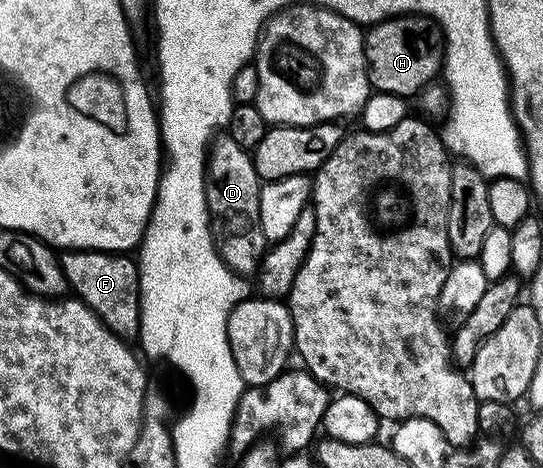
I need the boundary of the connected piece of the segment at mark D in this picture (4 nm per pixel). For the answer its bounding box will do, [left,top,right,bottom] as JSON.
[205,136,268,277]

